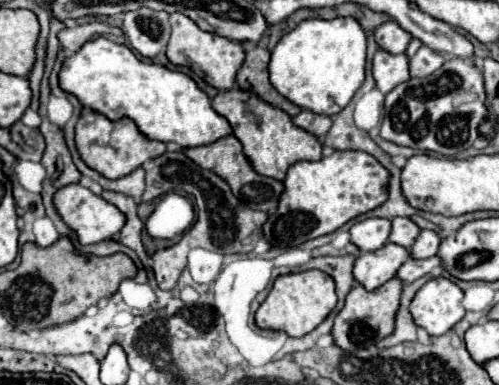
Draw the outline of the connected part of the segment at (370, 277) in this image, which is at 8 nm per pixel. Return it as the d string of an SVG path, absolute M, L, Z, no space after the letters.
M386 243L384 247L376 249L376 251L358 255L358 259L354 261L352 275L360 285L364 285L368 291L372 291L372 289L378 289L380 285L384 285L386 281L390 281L408 257L410 257L410 253L404 247Z

